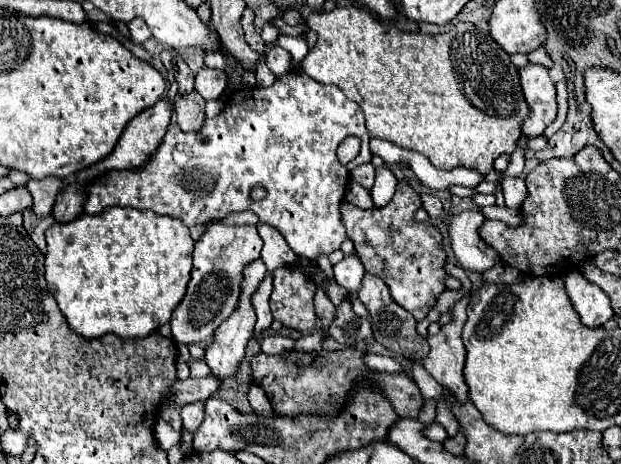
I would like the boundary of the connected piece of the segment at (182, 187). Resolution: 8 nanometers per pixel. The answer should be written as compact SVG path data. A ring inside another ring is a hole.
M291 71L267 89L245 87L235 91L225 109L217 117L205 119L199 131L185 133L181 127L171 125L155 157L141 171L109 171L91 181L87 185L87 201L83 209L89 215L99 215L115 205L147 209L159 215L177 217L187 227L215 223L233 211L251 209L261 217L261 223L271 225L283 235L295 255L315 261L319 255L337 251L345 239L339 205L345 197L349 173L373 157L369 139L363 109L355 105L355 101L349 101L343 91L333 85L321 85L301 71ZM349 135L359 137L361 151L351 163L341 165L337 159L337 147ZM253 185L263 185L267 189L267 195L261 201L251 201L249 193Z

